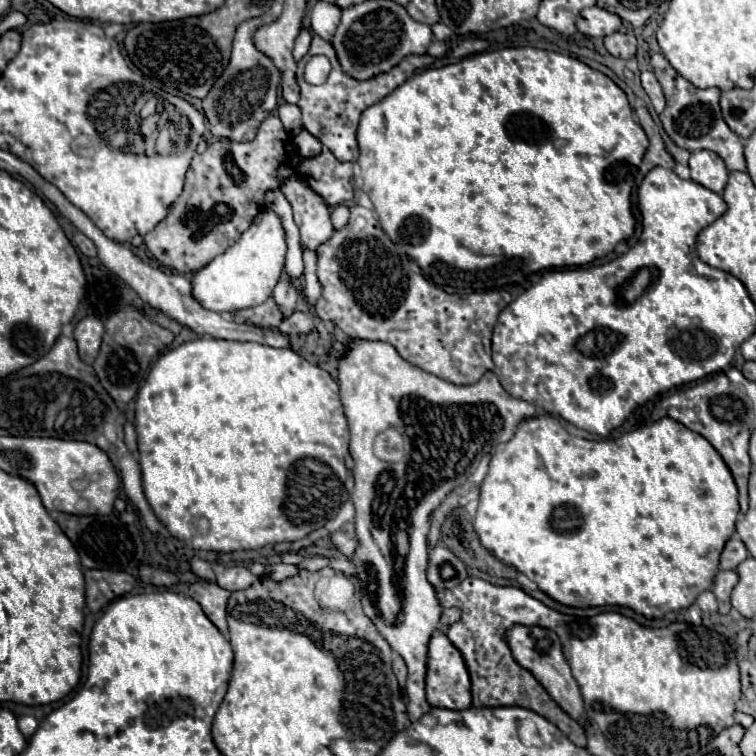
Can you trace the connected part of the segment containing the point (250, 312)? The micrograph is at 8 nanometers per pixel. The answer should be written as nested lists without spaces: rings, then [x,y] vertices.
[[[273,297],[263,301],[261,305],[255,305],[251,309],[241,309],[235,313],[237,323],[253,323],[257,327],[279,327],[283,321],[283,313]]]

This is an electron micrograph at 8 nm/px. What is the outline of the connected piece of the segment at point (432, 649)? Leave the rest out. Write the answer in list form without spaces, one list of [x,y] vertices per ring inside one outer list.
[[[435,633],[429,641],[429,661],[427,661],[427,701],[431,707],[445,707],[445,709],[467,709],[471,705],[471,691],[469,691],[469,673],[463,663],[463,657],[447,639],[445,633]]]

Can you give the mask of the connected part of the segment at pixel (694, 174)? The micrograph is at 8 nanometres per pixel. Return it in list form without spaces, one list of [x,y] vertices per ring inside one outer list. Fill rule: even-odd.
[[[693,151],[689,159],[689,169],[691,169],[691,179],[695,183],[701,183],[703,187],[715,193],[723,193],[729,179],[729,169],[717,153]]]

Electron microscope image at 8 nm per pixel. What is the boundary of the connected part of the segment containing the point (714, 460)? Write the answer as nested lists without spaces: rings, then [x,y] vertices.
[[[551,415],[531,417],[519,423],[513,439],[509,439],[501,451],[497,451],[489,463],[489,471],[481,483],[481,499],[475,515],[473,529],[479,535],[481,543],[499,559],[513,565],[517,571],[525,573],[537,587],[547,593],[551,599],[569,607],[603,607],[603,605],[621,605],[631,607],[635,613],[641,613],[649,619],[659,619],[675,609],[687,609],[695,603],[701,591],[711,589],[715,573],[719,569],[719,557],[735,531],[735,521],[739,515],[737,487],[729,467],[723,463],[723,457],[703,439],[703,435],[675,423],[671,417],[663,417],[657,423],[644,424],[615,439],[587,441],[583,437],[571,435],[565,427]]]

